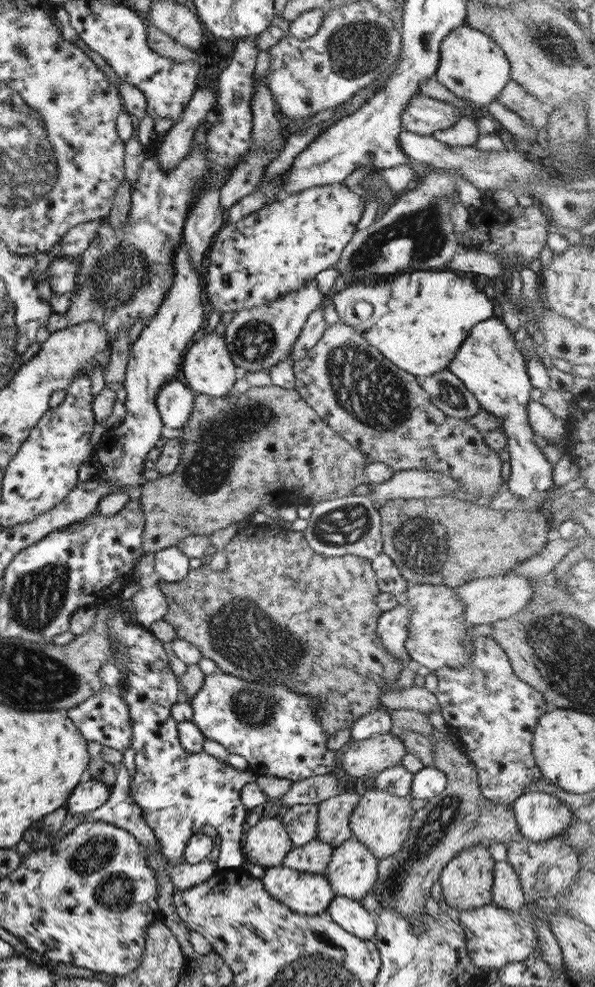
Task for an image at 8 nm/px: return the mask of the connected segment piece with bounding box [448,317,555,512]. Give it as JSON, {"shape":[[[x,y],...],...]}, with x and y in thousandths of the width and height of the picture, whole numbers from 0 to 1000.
{"shape":[[[825,321],[788,334],[753,375],[802,405],[810,415],[845,427],[839,434],[849,439],[849,453],[855,458],[855,483],[849,496],[872,505],[871,517],[903,519],[908,514],[916,517],[916,509],[933,491],[926,487],[926,470],[896,449],[896,439],[882,419],[884,411],[892,406],[889,398],[894,393],[886,383],[884,367],[845,325]]]}

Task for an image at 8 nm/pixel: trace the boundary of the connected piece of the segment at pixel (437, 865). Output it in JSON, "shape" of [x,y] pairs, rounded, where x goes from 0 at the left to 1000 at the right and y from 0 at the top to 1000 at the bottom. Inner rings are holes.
{"shape":[[[755,746],[731,753],[726,776],[748,785],[748,798],[734,806],[719,809],[716,816],[694,824],[691,841],[674,861],[635,871],[632,893],[624,902],[637,919],[662,922],[681,932],[706,930],[724,897],[736,893],[751,873],[775,861],[795,856],[815,859],[834,854],[854,856],[859,847],[871,843],[859,819],[830,815],[808,806],[800,779],[775,761],[761,757]]]}

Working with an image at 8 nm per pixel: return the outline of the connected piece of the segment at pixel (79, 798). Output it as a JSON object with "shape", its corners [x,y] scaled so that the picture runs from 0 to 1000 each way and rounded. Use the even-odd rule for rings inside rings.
{"shape":[[[150,789],[145,792],[131,792],[119,801],[119,804],[108,813],[114,825],[123,827],[146,825],[166,819],[183,806],[185,798],[176,792]]]}

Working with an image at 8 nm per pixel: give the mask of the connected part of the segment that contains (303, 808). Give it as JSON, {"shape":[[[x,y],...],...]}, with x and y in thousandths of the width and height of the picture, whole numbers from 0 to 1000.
{"shape":[[[528,815],[484,817],[472,829],[472,836],[491,858],[508,857],[533,850],[533,818]]]}

